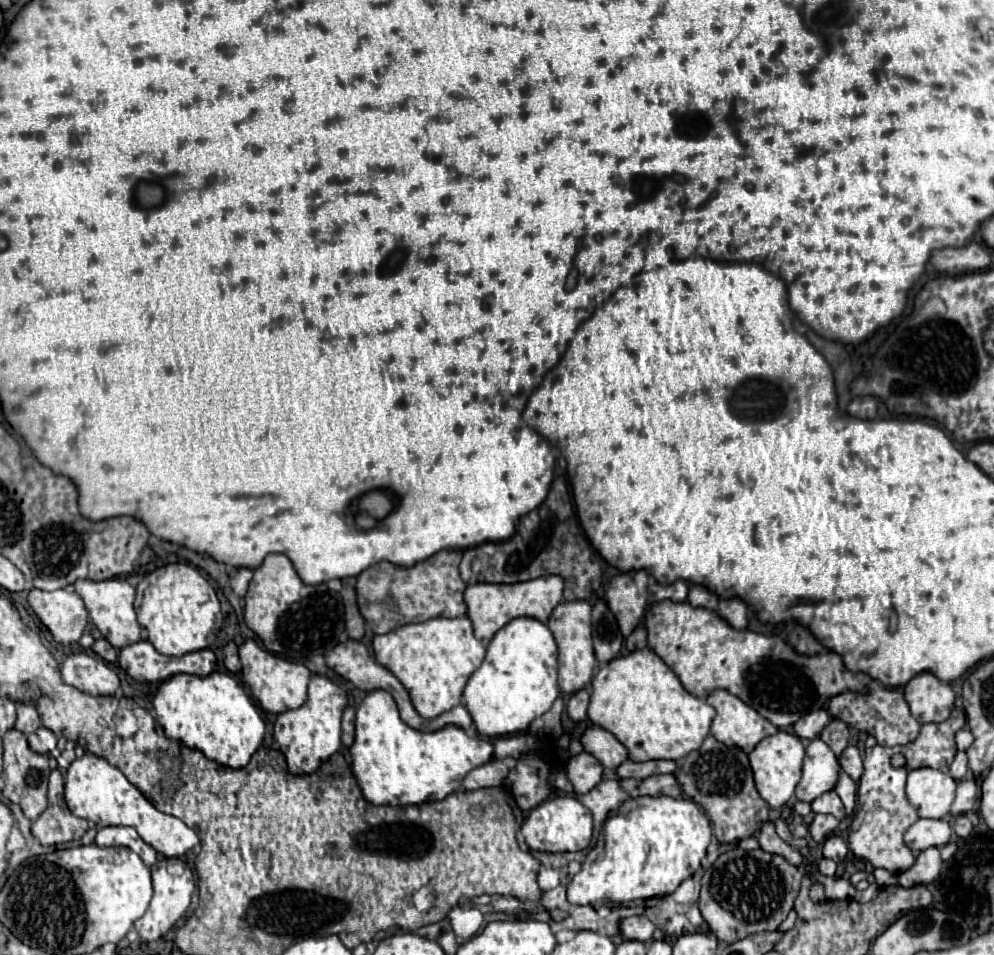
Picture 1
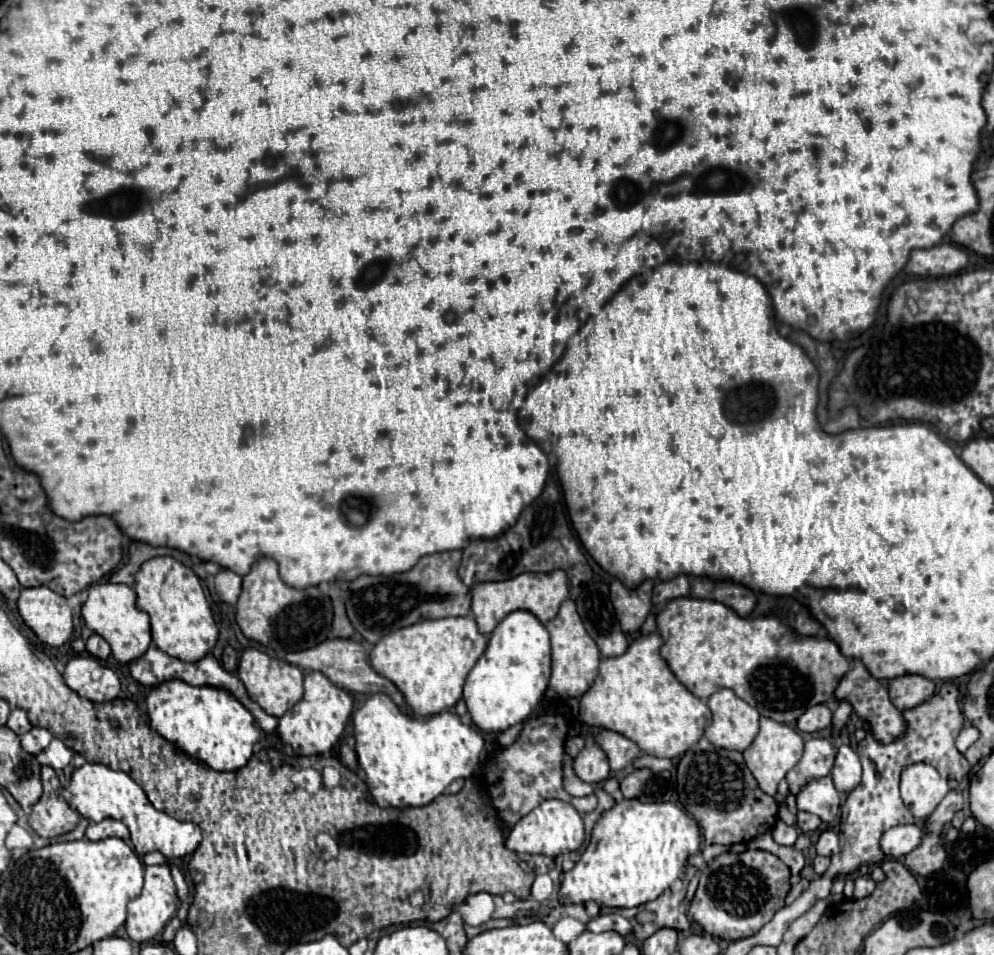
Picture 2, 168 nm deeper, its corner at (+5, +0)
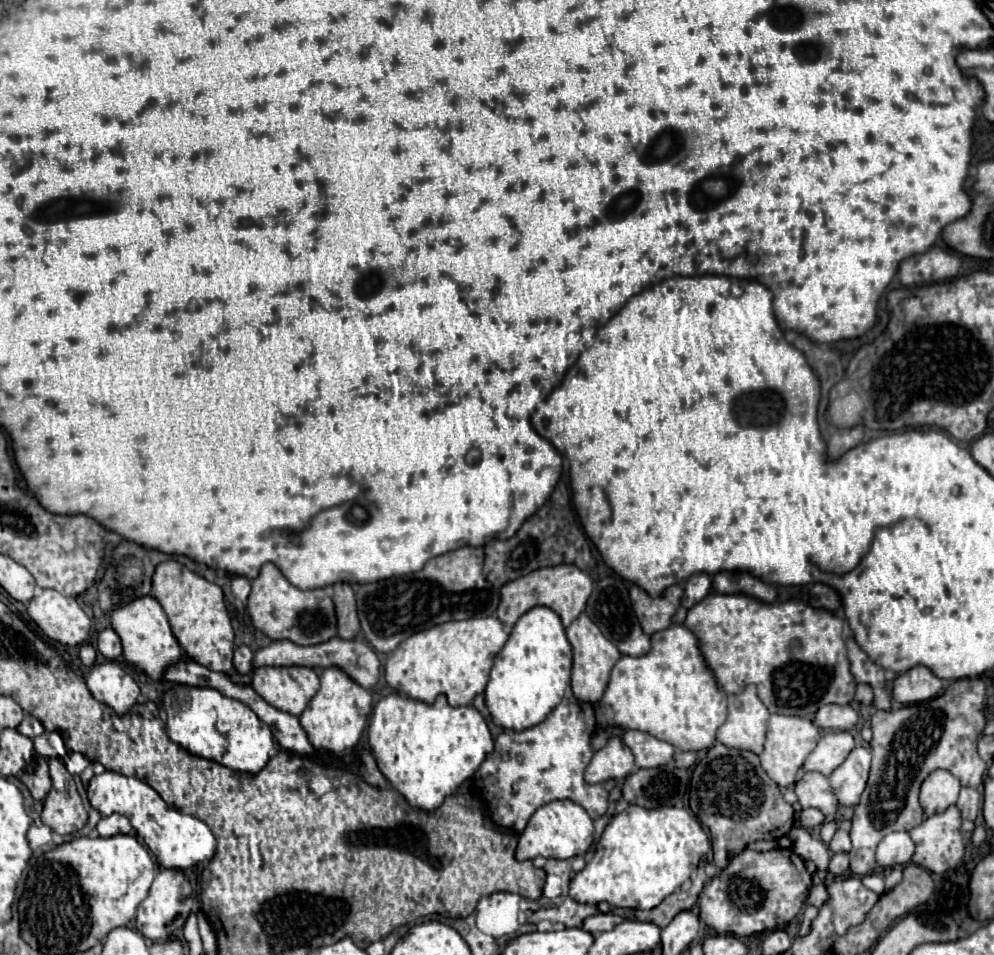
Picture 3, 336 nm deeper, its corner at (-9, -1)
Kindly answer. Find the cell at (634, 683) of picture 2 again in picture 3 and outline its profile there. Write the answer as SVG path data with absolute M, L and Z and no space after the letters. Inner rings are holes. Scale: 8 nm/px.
M672 624L670 628L652 634L652 648L650 648L648 654L644 654L644 656L622 656L622 658L614 664L612 674L610 674L610 682L608 682L608 688L606 688L604 696L602 696L602 700L596 704L596 720L598 720L600 726L604 726L604 724L616 724L616 726L622 726L622 728L626 728L626 730L632 728L632 730L648 732L648 734L652 734L652 736L656 736L656 738L660 738L660 740L668 740L670 744L678 746L680 750L706 750L706 748L710 748L710 746L714 744L714 740L716 740L716 730L718 730L720 724L726 720L726 698L728 698L726 692L718 686L718 680L716 680L714 672L710 670L710 666L706 664L706 660L704 660L704 656L702 656L702 652L700 652L698 638L694 636L694 632L688 630L684 624Z

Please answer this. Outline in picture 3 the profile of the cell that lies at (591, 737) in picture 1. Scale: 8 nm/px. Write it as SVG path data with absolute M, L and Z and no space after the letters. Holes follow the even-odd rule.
M628 730L622 740L624 740L624 744L628 744L628 748L632 748L636 766L642 766L642 768L664 766L664 764L672 762L674 754L676 754L676 748L672 744L658 740L648 732Z

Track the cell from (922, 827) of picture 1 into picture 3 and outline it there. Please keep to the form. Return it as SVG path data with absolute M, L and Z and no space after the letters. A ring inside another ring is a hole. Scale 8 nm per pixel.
M892 832L884 836L876 848L876 862L880 868L892 868L896 864L908 864L912 858L912 840L908 832Z

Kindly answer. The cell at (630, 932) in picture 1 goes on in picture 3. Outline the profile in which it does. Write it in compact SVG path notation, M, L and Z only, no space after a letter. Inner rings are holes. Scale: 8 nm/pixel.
M596 914L596 916L588 916L584 920L582 928L588 930L588 932L592 932L592 934L602 934L602 932L612 930L620 922L622 922L620 916L614 916L614 914Z

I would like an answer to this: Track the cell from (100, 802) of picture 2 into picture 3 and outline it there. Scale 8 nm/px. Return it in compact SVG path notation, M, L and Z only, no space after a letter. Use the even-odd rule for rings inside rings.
M106 770L104 774L98 774L90 780L88 800L92 808L96 808L104 816L110 814L126 816L132 828L136 830L138 838L146 842L150 852L156 856L158 864L164 868L186 870L204 860L212 860L212 856L216 854L216 838L204 822L180 814L176 808L170 808L154 788L150 788L146 782L138 778Z

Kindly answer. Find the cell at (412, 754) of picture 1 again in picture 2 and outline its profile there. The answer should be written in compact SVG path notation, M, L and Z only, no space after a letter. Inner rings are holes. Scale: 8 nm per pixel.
M376 693L366 699L366 703L354 711L354 739L356 739L356 755L358 767L366 773L366 785L370 789L372 799L378 807L422 807L434 801L438 795L446 791L446 787L458 777L470 777L474 767L478 765L480 751L484 747L482 735L470 727L462 725L458 715L452 711L444 711L430 719L412 719L410 715L400 713L394 701L386 693Z

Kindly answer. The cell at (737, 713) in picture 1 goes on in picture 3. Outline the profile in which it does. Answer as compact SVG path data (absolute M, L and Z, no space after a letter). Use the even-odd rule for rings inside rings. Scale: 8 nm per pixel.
M750 684L744 692L728 696L728 718L718 728L716 738L728 748L760 754L764 748L768 716L770 712L758 698L756 686Z

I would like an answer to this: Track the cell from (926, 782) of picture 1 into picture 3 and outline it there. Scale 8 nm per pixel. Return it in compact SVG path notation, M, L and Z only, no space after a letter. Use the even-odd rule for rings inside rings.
M934 770L920 788L920 804L926 816L944 812L948 806L956 804L960 792L960 780L948 770Z

